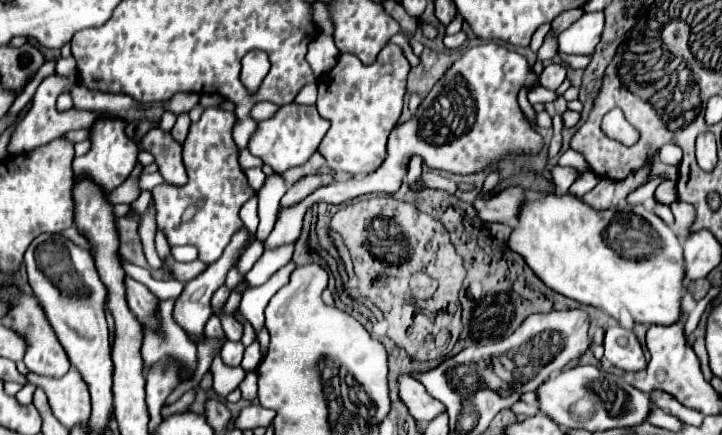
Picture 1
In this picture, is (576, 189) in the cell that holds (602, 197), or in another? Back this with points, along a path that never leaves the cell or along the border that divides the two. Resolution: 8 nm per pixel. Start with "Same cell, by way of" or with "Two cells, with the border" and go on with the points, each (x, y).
Two cells, with the border (582, 198), (586, 193), (592, 191), (592, 189), (594, 189), (594, 187), (596, 187), (598, 183), (600, 183), (601, 178)

